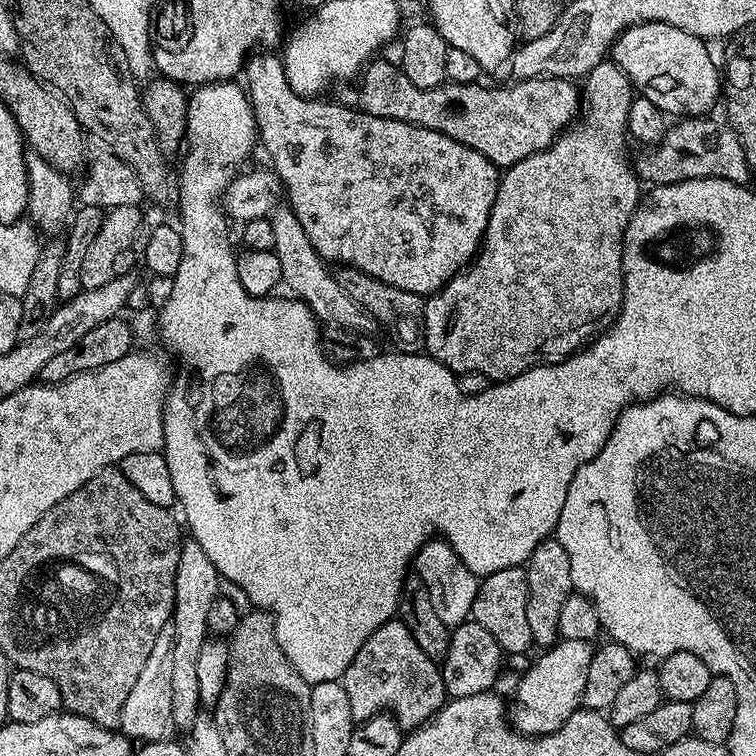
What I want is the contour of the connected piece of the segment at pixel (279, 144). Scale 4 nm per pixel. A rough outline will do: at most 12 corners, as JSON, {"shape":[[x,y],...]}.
{"shape":[[244,61],[259,143],[325,261],[425,298],[501,169]]}

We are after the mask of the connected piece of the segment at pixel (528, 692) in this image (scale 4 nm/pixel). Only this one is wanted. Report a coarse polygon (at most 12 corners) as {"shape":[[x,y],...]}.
{"shape":[[545,648],[510,697],[510,724],[533,738],[582,706],[594,648]]}

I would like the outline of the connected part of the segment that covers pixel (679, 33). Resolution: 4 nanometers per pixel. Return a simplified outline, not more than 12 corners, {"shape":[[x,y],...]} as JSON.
{"shape":[[646,22],[610,59],[665,114],[711,113],[722,72],[705,41]]}

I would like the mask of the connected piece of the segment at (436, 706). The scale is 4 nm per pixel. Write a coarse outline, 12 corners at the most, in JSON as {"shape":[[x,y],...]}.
{"shape":[[399,618],[342,683],[356,722],[421,728],[446,703],[441,665]]}

